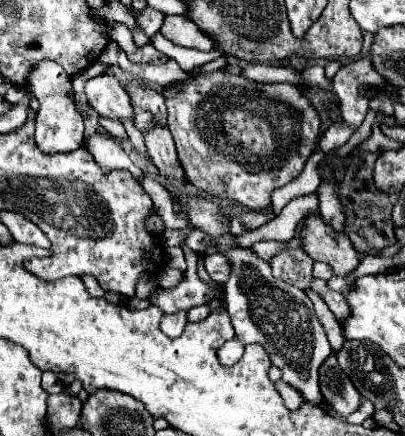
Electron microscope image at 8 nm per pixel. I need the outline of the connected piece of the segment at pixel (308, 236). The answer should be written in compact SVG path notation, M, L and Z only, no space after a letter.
M310 212L304 216L300 240L304 252L312 260L330 264L336 276L346 276L360 262L360 256L350 240L346 240L342 232L336 232L332 226L328 226L320 214Z

